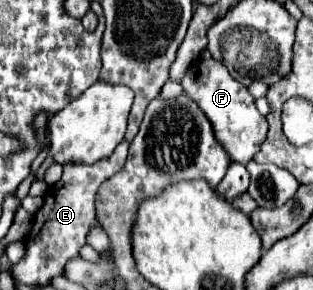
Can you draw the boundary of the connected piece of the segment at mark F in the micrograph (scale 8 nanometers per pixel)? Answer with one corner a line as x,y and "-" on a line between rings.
204,51
202,57
190,67
186,77
182,79
182,87
184,87
184,95
194,99
198,107
204,111
204,115
212,123
216,139
222,143
230,159
234,163
248,165
254,159
254,155
260,151
260,145
264,143
268,133
268,121
256,109
254,97
248,93
248,89
242,83
234,81
226,71
226,67
222,67
222,63
210,59
208,51

